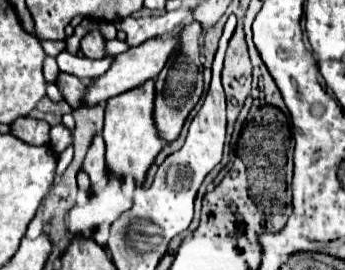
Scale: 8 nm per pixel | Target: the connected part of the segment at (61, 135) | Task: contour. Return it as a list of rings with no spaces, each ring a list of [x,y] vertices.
[[[59,124],[59,126],[51,128],[51,148],[57,154],[63,152],[67,146],[71,146],[71,142],[73,142],[73,132],[67,126]]]

